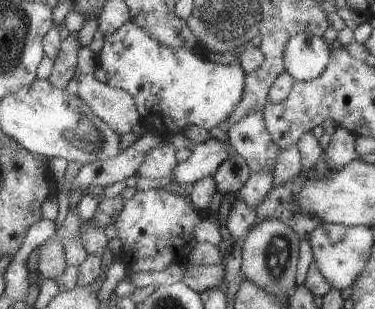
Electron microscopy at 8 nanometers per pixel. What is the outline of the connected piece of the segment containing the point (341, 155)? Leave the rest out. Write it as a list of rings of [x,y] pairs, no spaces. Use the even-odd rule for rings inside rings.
[[[337,125],[332,134],[332,142],[325,150],[327,159],[334,170],[344,170],[353,160],[359,157],[357,151],[357,135],[344,125]]]

